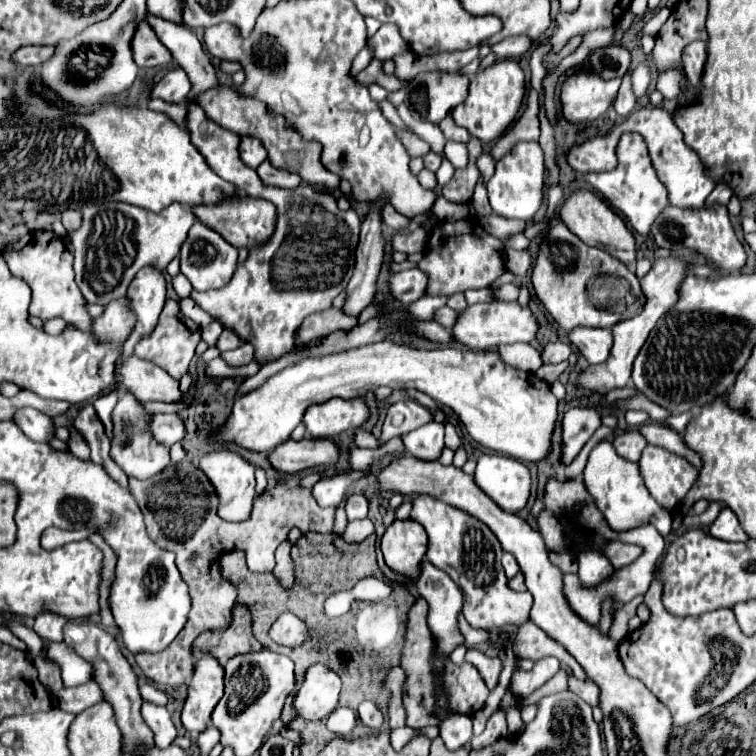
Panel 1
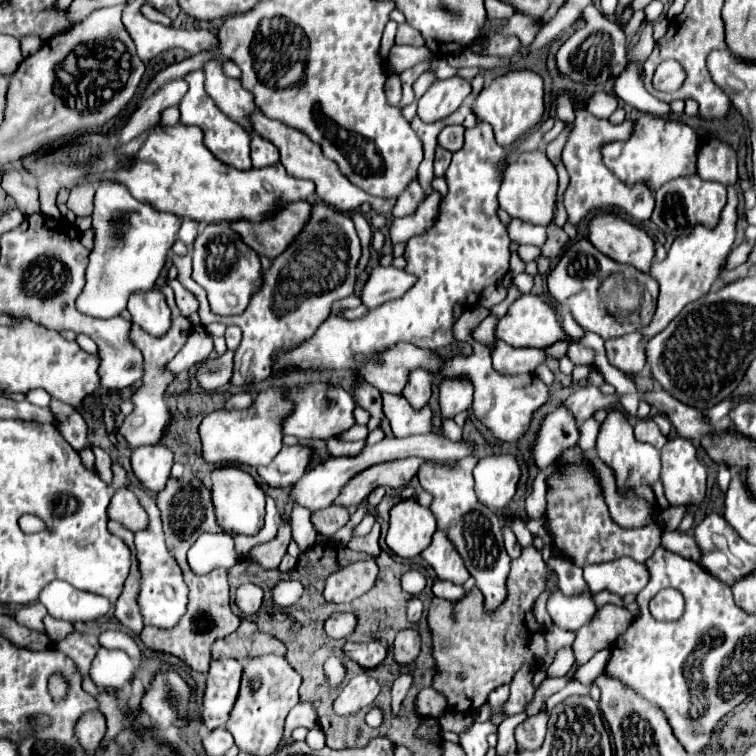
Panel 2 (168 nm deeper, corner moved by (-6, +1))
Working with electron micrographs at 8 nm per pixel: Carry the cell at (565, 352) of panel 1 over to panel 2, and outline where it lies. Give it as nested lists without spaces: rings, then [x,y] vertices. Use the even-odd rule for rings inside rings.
[[[568,342],[568,352],[566,356],[574,362],[574,364],[592,364],[594,362],[594,352],[578,342]]]

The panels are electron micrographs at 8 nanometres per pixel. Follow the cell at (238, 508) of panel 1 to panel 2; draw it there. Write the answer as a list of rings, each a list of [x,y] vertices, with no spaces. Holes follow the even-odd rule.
[[[222,466],[210,472],[212,480],[212,502],[216,508],[218,524],[232,534],[252,536],[264,526],[264,492],[258,482],[238,466]]]

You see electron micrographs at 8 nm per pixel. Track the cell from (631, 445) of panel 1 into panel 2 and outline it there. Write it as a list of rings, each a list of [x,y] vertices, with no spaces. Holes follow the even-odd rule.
[[[646,418],[646,420],[640,420],[636,426],[634,426],[634,436],[640,440],[640,442],[646,442],[646,444],[654,444],[654,448],[662,448],[666,444],[666,438],[662,436],[662,432],[658,430],[656,422]]]

